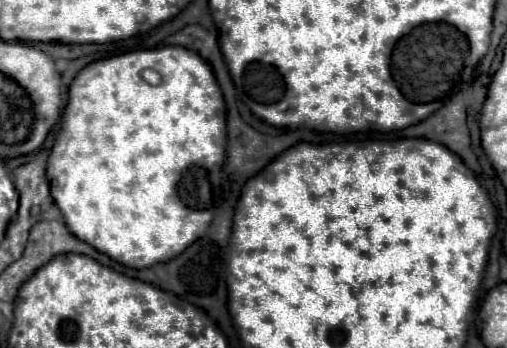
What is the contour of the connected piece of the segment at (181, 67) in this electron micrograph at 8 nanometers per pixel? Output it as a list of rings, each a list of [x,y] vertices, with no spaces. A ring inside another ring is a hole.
[[[158,47],[158,49],[142,49],[142,51],[130,51],[130,53],[122,53],[110,59],[100,59],[94,61],[90,65],[86,65],[72,81],[70,89],[68,89],[68,105],[64,109],[64,115],[60,119],[60,131],[56,133],[54,139],[54,147],[50,151],[48,157],[48,169],[46,169],[46,177],[50,183],[50,193],[54,197],[54,203],[58,205],[66,227],[70,229],[72,235],[76,235],[80,241],[92,245],[94,249],[98,249],[100,253],[106,253],[108,257],[112,257],[114,261],[134,267],[134,269],[144,269],[150,267],[154,263],[162,263],[162,261],[170,261],[176,255],[180,255],[190,243],[194,243],[196,239],[200,239],[208,225],[213,219],[212,209],[194,209],[185,205],[178,197],[178,181],[182,177],[182,173],[192,167],[198,165],[207,170],[218,163],[224,161],[224,153],[226,153],[226,107],[224,107],[224,99],[222,99],[222,91],[216,83],[216,77],[210,69],[210,65],[192,49],[186,47]]]

